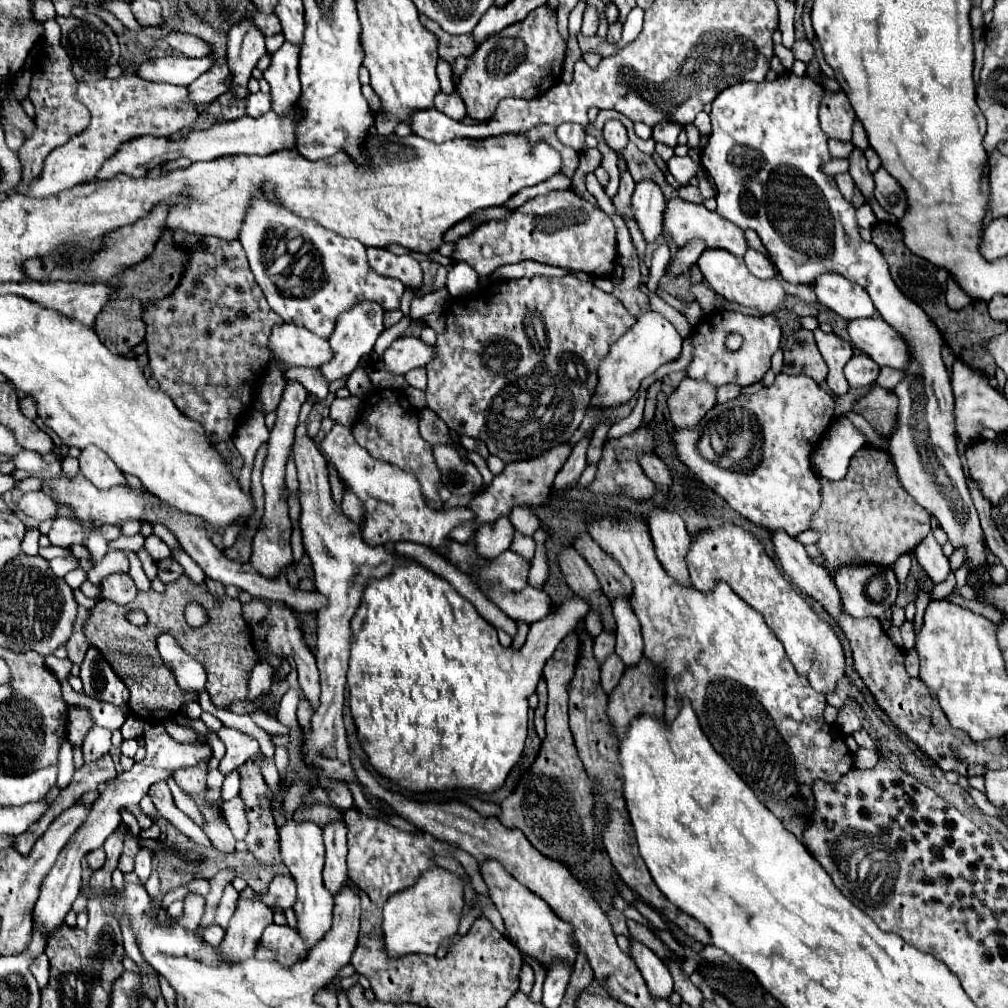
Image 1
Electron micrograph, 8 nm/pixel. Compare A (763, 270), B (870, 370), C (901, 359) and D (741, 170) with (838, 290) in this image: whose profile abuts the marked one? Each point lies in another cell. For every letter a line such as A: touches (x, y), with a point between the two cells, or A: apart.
A: apart
B: apart
C: touches (863, 317)
D: touches (851, 282)

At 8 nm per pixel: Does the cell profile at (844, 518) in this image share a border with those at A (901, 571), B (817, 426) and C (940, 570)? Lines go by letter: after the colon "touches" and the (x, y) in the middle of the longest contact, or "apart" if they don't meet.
A: touches (900, 556)
B: touches (819, 503)
C: touches (919, 543)

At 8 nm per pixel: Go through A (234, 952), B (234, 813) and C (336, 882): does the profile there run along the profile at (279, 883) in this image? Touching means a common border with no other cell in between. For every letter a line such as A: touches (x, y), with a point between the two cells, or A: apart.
A: touches (263, 902)
B: apart
C: apart

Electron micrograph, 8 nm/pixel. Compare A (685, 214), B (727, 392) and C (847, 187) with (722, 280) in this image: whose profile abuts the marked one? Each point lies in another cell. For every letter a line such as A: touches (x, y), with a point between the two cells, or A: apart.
A: touches (726, 251)
B: apart
C: apart

